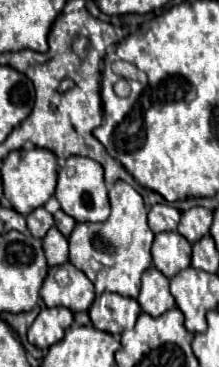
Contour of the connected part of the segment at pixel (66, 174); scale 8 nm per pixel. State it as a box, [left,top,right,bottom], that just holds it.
[56,155,110,221]

